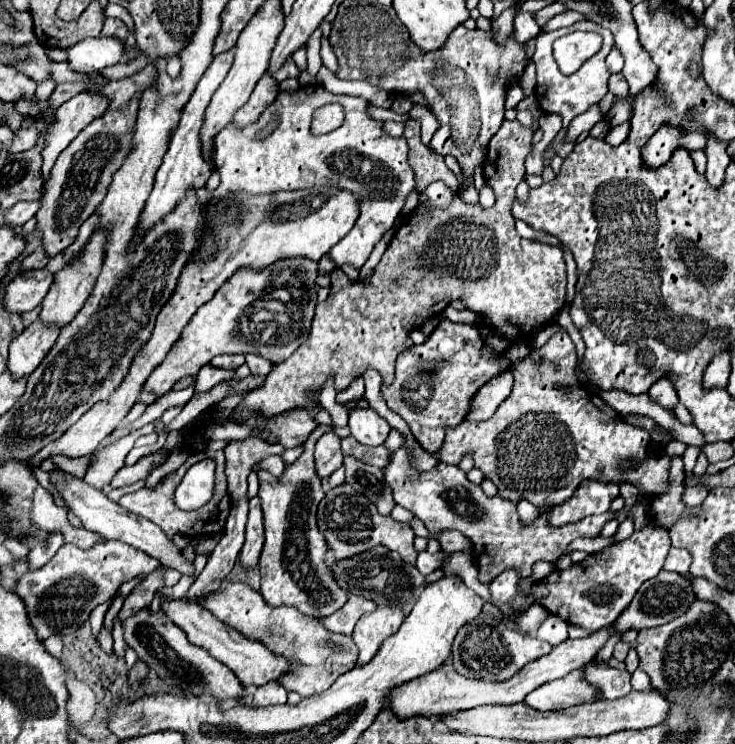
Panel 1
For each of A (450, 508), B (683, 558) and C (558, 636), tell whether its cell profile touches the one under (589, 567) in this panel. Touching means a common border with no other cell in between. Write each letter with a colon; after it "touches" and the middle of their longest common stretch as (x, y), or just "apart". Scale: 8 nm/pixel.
A: touches (506, 570)
B: touches (666, 556)
C: touches (560, 616)

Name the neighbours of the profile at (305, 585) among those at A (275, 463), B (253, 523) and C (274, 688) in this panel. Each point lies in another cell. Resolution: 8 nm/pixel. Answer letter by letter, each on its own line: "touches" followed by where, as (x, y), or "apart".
A: touches (272, 472)
B: touches (263, 526)
C: apart

